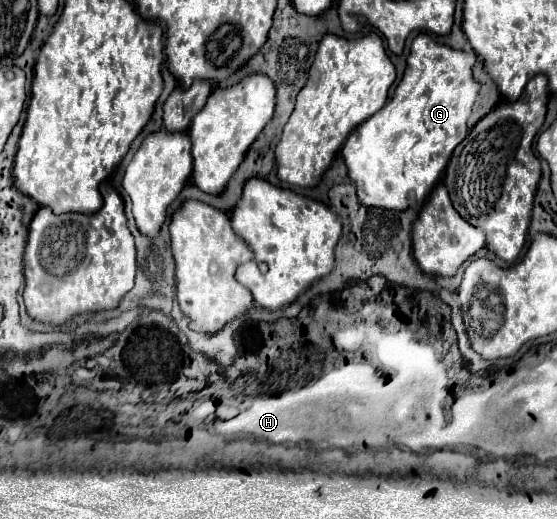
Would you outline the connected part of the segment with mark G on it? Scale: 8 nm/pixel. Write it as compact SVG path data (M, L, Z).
M420 33L414 39L412 51L406 59L402 83L394 91L394 97L390 99L390 103L382 107L382 111L374 113L370 119L358 125L356 133L350 135L342 147L342 157L348 167L348 175L358 187L358 197L362 205L382 209L406 209L410 195L418 203L424 203L434 183L438 181L440 173L446 169L452 151L468 135L466 121L480 91L480 83L472 75L474 65L476 65L474 53L440 45L426 33Z

